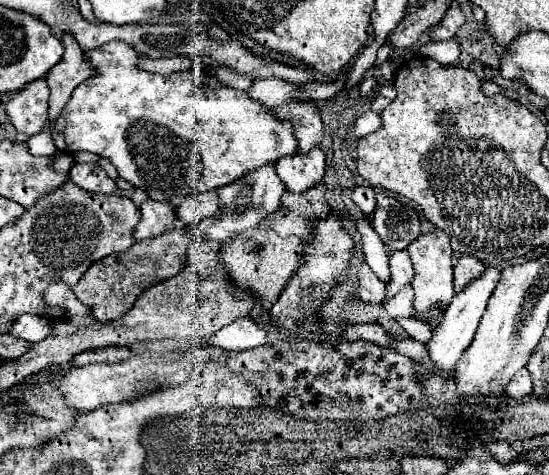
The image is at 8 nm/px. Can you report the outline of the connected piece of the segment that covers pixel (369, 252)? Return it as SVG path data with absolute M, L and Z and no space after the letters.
M359 220L355 224L355 228L361 234L361 246L363 246L365 262L377 274L377 278L383 284L387 284L391 280L391 274L389 274L389 250L383 246L381 238L373 232L369 220Z

